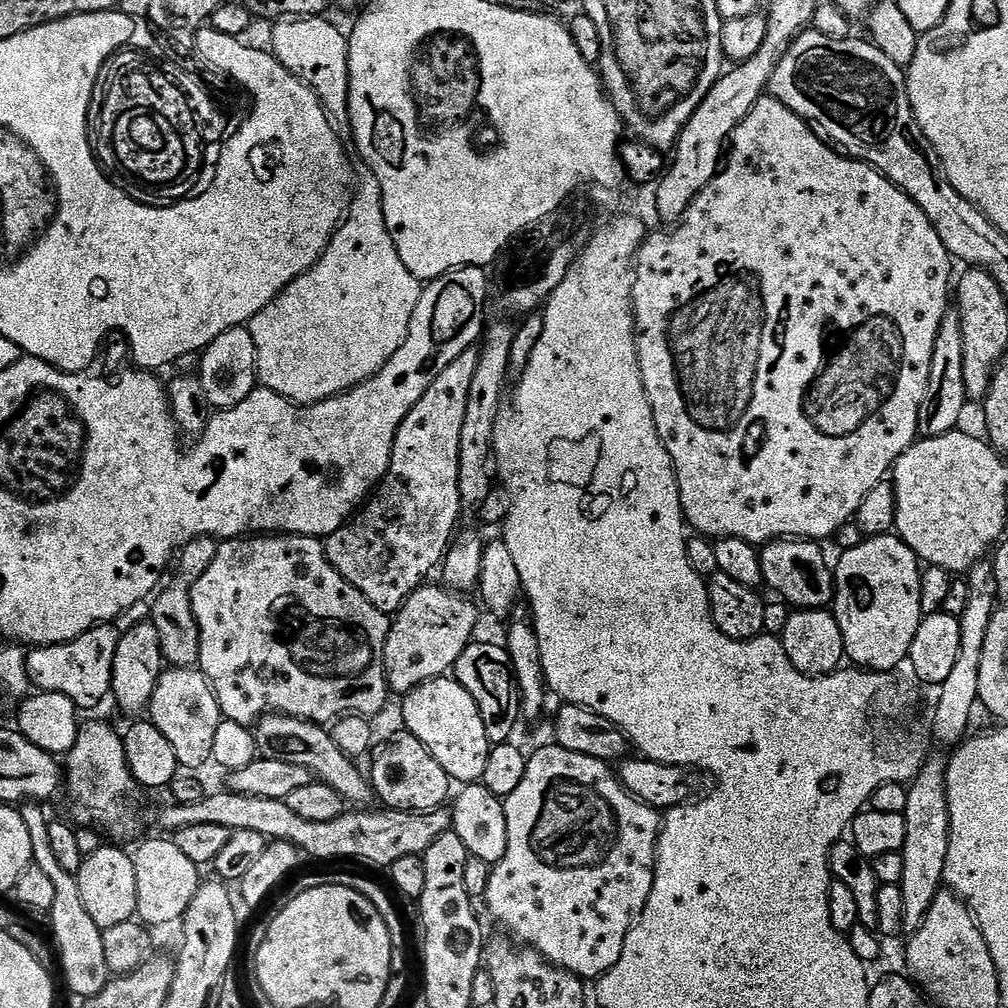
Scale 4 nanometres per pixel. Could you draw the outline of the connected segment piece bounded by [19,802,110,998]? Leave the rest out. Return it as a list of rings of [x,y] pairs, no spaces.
[[[28,802],[19,809],[22,822],[26,822],[26,830],[30,830],[30,846],[32,847],[32,863],[43,870],[54,886],[54,906],[50,913],[52,919],[52,936],[54,948],[60,951],[60,968],[64,971],[64,980],[68,988],[76,996],[91,998],[99,994],[108,984],[110,973],[106,966],[106,954],[102,954],[103,931],[86,914],[86,906],[82,906],[82,894],[78,890],[78,882],[74,873],[66,870],[54,858],[54,850],[50,846],[50,816],[43,812],[41,805]]]

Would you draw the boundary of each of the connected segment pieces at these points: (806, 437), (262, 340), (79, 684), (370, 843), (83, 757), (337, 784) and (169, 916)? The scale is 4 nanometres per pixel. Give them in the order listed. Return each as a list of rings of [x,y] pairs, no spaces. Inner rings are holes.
[[[770,94],[761,96],[747,118],[736,127],[736,131],[730,137],[730,151],[727,153],[726,163],[717,171],[716,177],[696,195],[686,214],[673,228],[676,229],[666,233],[665,236],[649,235],[636,254],[632,277],[632,313],[636,319],[636,349],[642,382],[646,386],[646,394],[652,407],[654,422],[658,426],[658,434],[670,454],[676,471],[676,481],[680,487],[680,505],[684,511],[685,521],[691,527],[693,524],[696,527],[693,529],[705,538],[733,536],[753,546],[763,546],[777,538],[803,538],[813,542],[824,542],[827,536],[828,539],[835,537],[836,531],[855,517],[858,506],[862,506],[862,498],[866,498],[866,494],[870,494],[874,486],[881,484],[887,477],[884,475],[887,472],[889,475],[893,471],[896,459],[918,439],[920,411],[922,402],[926,398],[926,390],[930,382],[930,366],[934,358],[934,342],[938,338],[938,326],[942,326],[942,318],[950,311],[953,257],[948,255],[946,246],[942,238],[938,238],[938,230],[934,230],[930,218],[922,214],[920,207],[902,189],[896,184],[891,184],[871,164],[841,154],[831,143],[825,142],[817,135],[813,125],[798,114],[794,114],[794,110],[790,110]]]
[[[369,186],[365,192],[360,192],[355,196],[356,193],[351,197],[350,203],[346,208],[346,215],[332,236],[332,240],[328,243],[327,250],[318,258],[315,266],[309,269],[308,272],[303,272],[298,279],[290,281],[284,288],[284,291],[275,300],[271,300],[246,325],[248,333],[254,338],[256,375],[259,383],[265,388],[274,390],[278,395],[291,400],[293,404],[301,406],[320,404],[324,400],[329,400],[332,396],[356,388],[362,380],[370,379],[400,349],[402,342],[406,342],[410,318],[414,318],[414,310],[420,301],[422,282],[418,278],[414,278],[414,274],[410,274],[410,270],[406,270],[406,262],[402,262],[402,258],[398,258],[398,250],[394,246],[394,238],[390,238],[390,230],[386,230],[382,194],[375,187]]]
[[[105,622],[65,644],[33,647],[26,656],[31,687],[40,692],[64,694],[80,710],[98,707],[104,699],[109,699],[112,691],[111,672],[114,670],[114,654],[121,633],[119,627]]]
[[[227,790],[215,792],[205,796],[202,802],[168,802],[157,814],[156,820],[168,834],[175,834],[179,828],[207,822],[232,832],[254,830],[254,834],[262,834],[272,842],[285,840],[286,843],[299,848],[301,853],[308,855],[309,852],[316,860],[336,860],[341,856],[344,860],[365,860],[368,864],[384,866],[398,862],[398,858],[423,857],[424,852],[430,850],[430,842],[435,842],[437,838],[442,838],[442,834],[453,831],[453,813],[447,807],[436,808],[433,812],[345,810],[330,822],[306,822],[306,818],[298,818],[298,814],[290,810],[287,800],[254,798]]]
[[[100,720],[79,725],[77,740],[66,753],[66,792],[67,788],[72,799],[68,812],[77,825],[103,829],[105,833],[113,832],[116,836],[135,834],[136,811],[140,808],[142,789],[128,769],[124,741],[119,731],[116,733],[110,725]]]
[[[265,714],[255,725],[257,749],[267,759],[294,762],[294,766],[306,766],[312,771],[319,783],[338,790],[338,794],[349,805],[364,806],[374,793],[367,775],[356,769],[357,761],[347,756],[338,746],[334,746],[334,738],[327,727],[312,723],[311,720],[299,720],[293,716]]]
[[[175,839],[148,840],[137,852],[131,853],[134,862],[134,878],[138,878],[138,906],[136,916],[145,926],[172,924],[183,921],[194,894],[200,889],[201,869],[182,850],[178,850]]]

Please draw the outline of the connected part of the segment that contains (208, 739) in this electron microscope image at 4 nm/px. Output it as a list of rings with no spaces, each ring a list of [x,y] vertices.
[[[169,667],[161,672],[146,712],[152,724],[166,734],[170,746],[174,746],[181,769],[200,770],[204,763],[207,765],[211,761],[214,734],[222,717],[218,698],[203,672],[195,667]]]

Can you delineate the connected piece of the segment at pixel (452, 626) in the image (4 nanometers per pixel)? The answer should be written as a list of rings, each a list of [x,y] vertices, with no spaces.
[[[425,583],[409,596],[400,611],[395,613],[387,636],[383,637],[382,676],[393,693],[407,694],[428,680],[447,677],[455,669],[458,658],[462,658],[462,650],[473,643],[475,636],[472,635],[475,634],[476,623],[480,620],[480,612],[476,609],[477,601],[467,600],[468,596],[463,591],[453,591],[450,587],[432,583]]]

